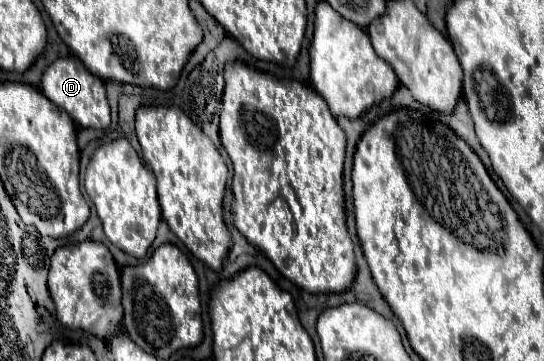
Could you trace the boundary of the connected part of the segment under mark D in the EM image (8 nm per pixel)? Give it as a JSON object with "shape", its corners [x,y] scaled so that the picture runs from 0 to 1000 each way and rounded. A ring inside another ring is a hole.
{"shape":[[[121,155],[99,166],[77,205],[77,255],[103,294],[121,305],[129,327],[147,355],[199,355],[202,349],[202,294],[195,271],[191,227],[165,205],[158,183],[140,155]]]}

